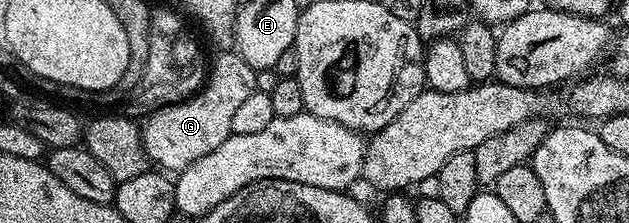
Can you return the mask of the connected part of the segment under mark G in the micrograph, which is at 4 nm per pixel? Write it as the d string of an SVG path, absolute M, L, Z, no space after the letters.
M222 51L208 69L208 76L193 97L153 110L141 126L147 162L162 171L181 171L208 151L216 151L232 133L234 112L259 88L259 74L236 51Z

